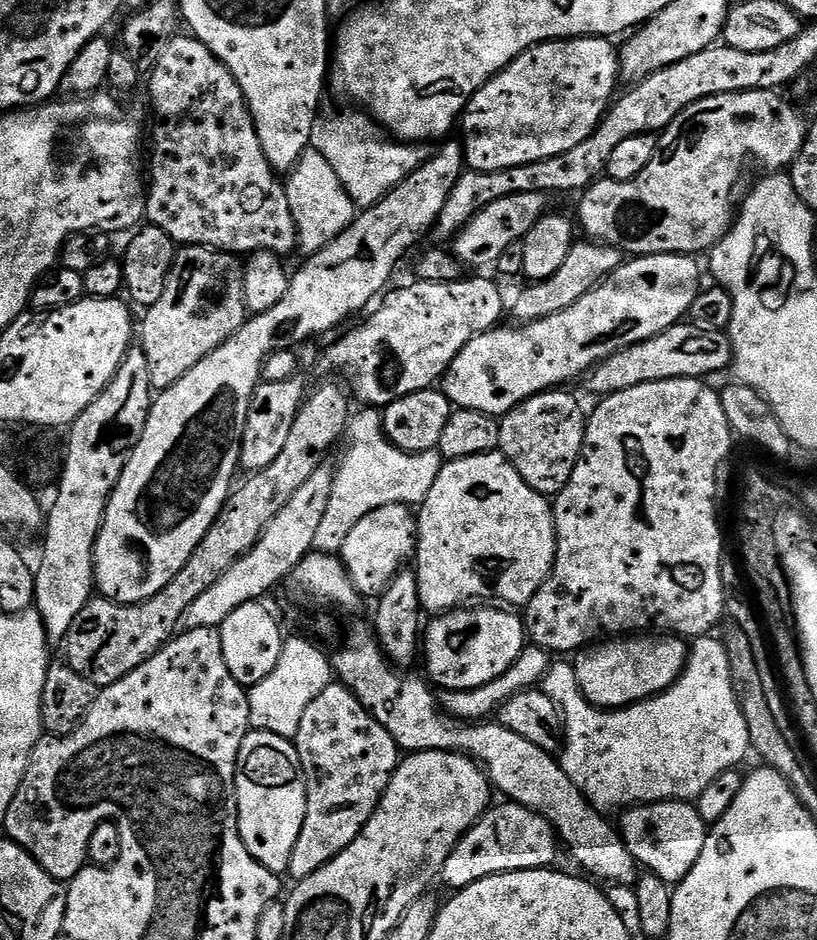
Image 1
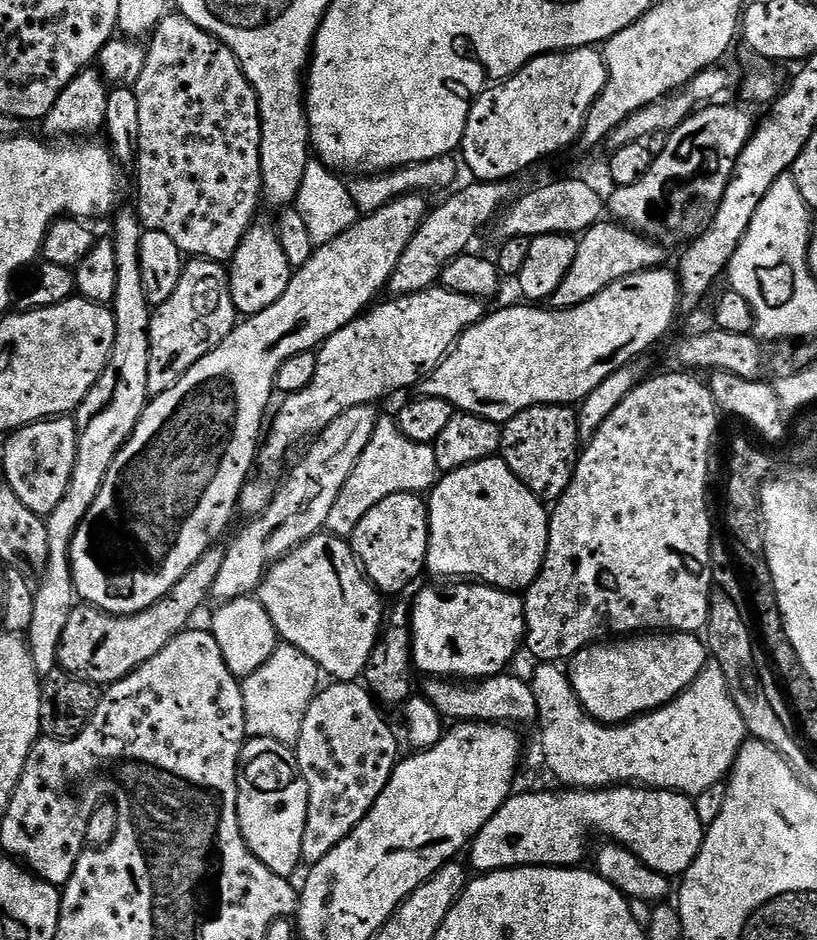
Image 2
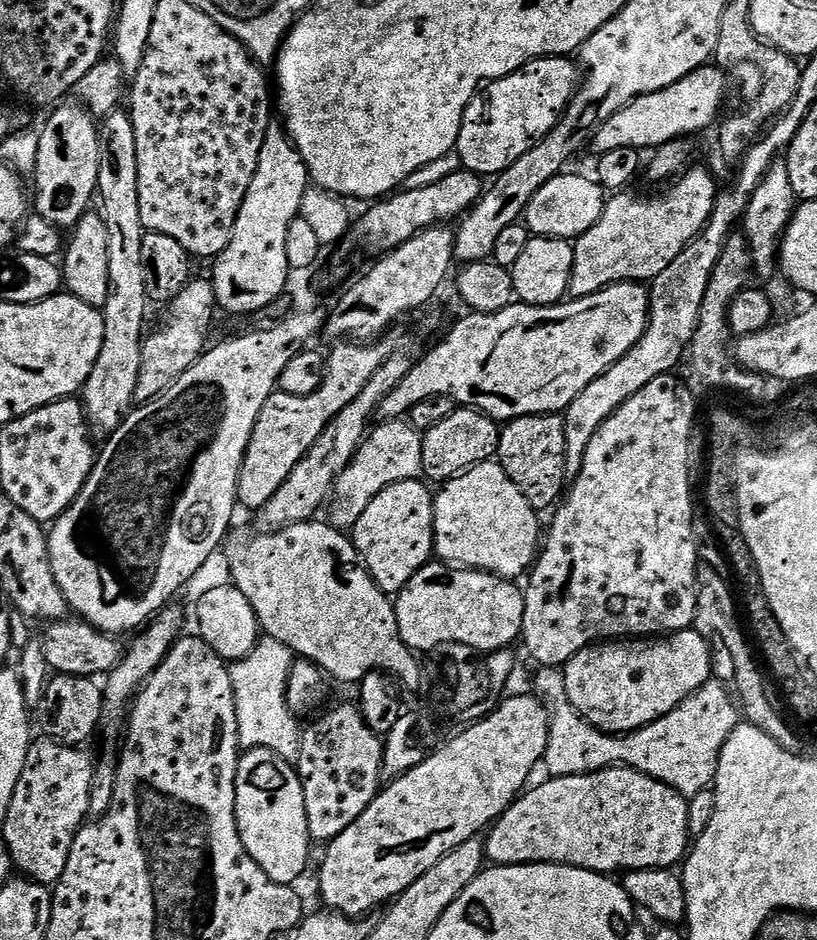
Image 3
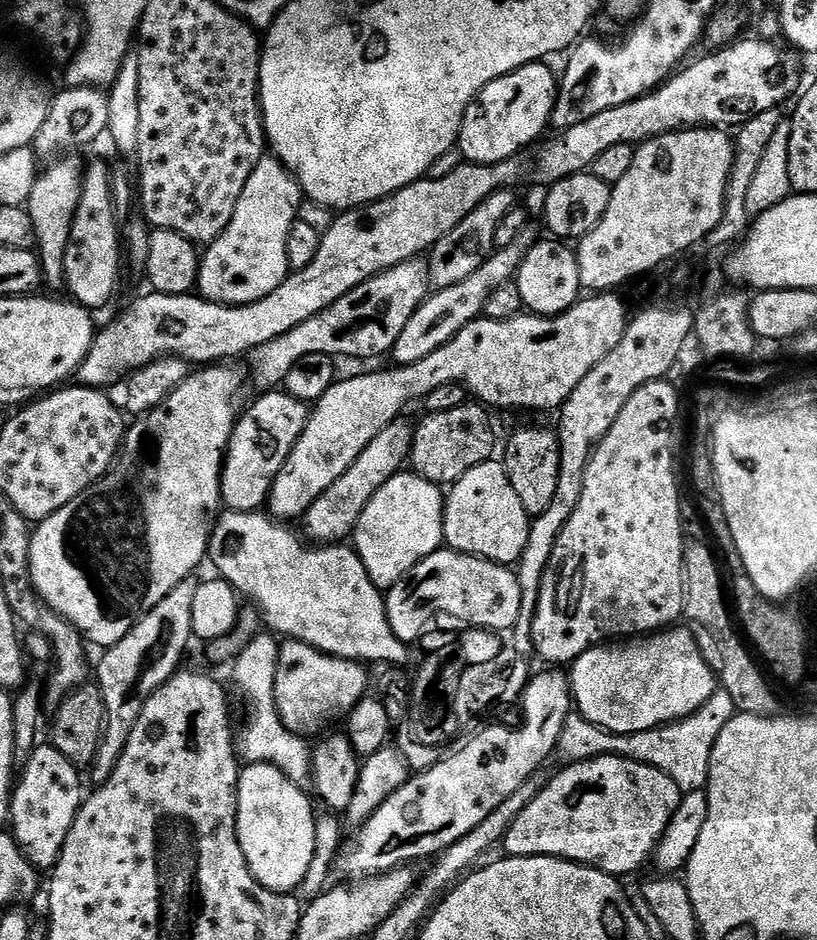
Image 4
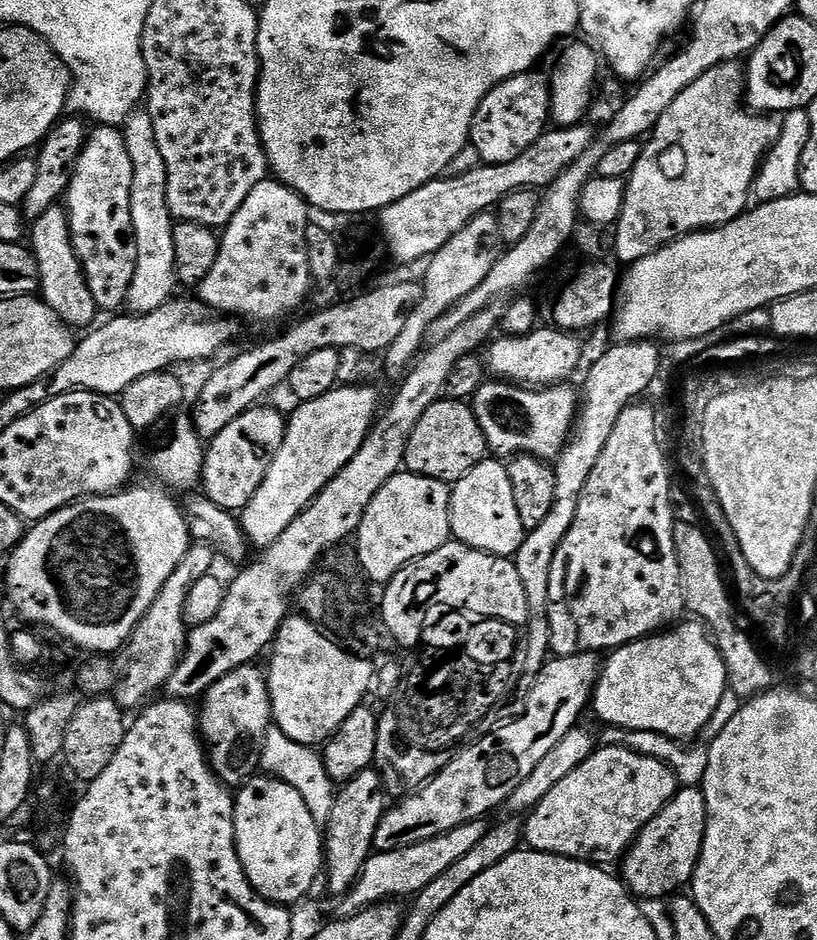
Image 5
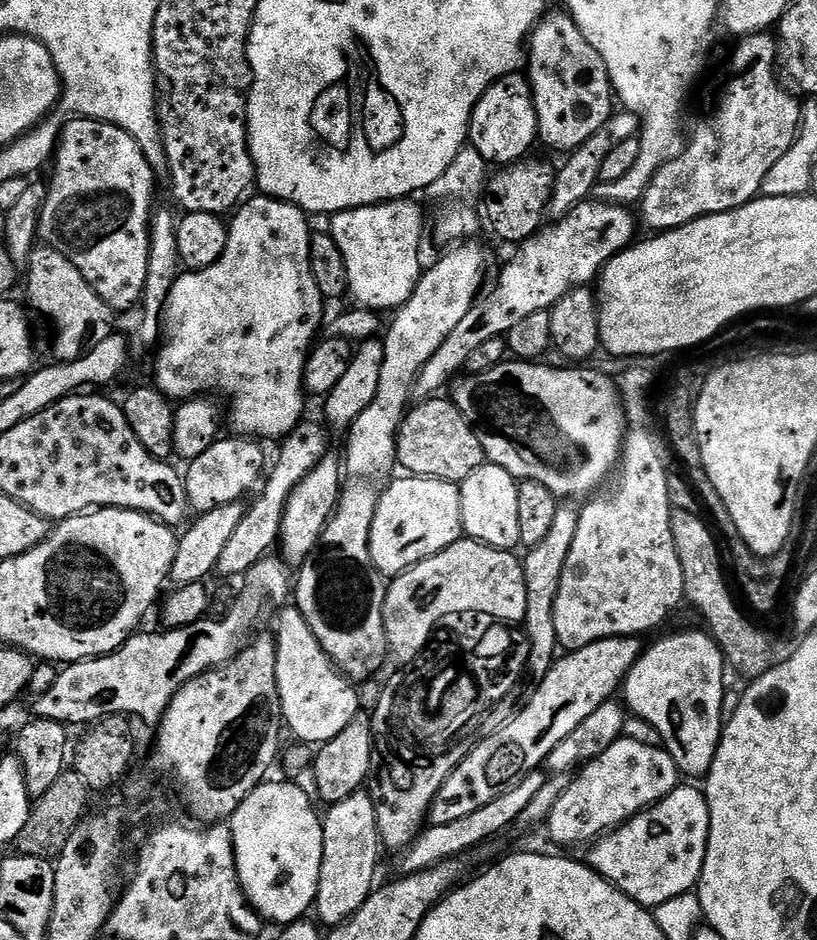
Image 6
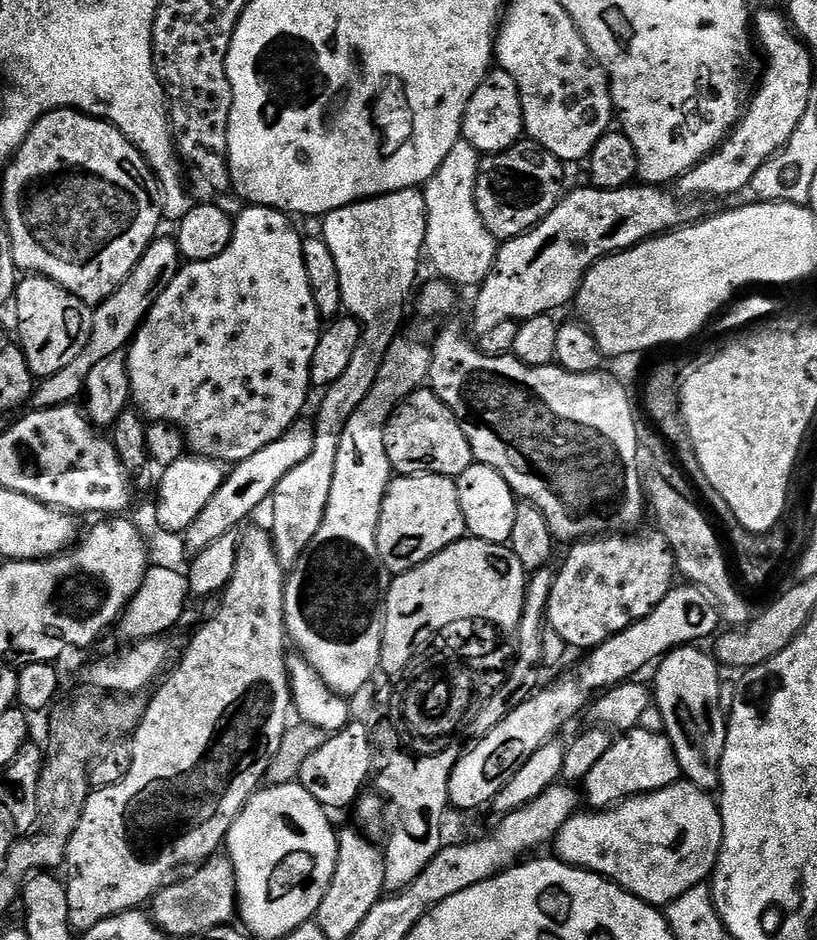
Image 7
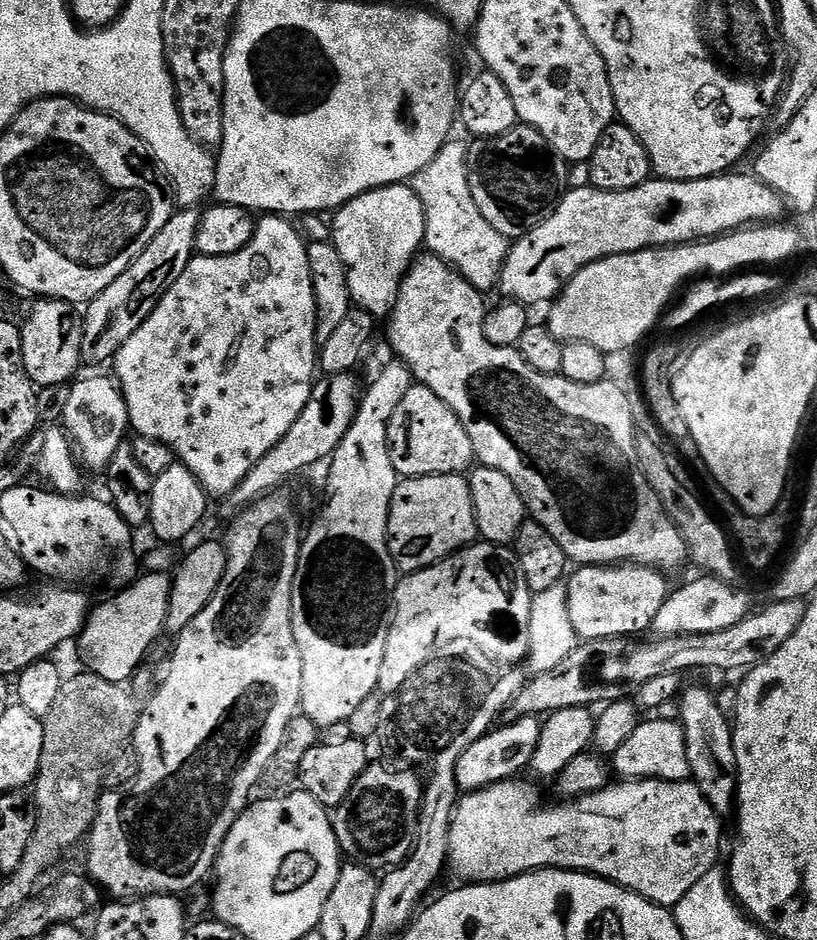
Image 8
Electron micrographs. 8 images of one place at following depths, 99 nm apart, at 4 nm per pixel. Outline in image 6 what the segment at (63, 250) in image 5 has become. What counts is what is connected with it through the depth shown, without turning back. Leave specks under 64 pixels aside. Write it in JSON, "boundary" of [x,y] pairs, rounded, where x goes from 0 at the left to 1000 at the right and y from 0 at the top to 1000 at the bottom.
{"boundary":[[[60,262],[40,263],[34,271],[32,286],[34,285],[34,319],[39,322],[40,333],[50,332],[61,344],[69,348],[69,359],[64,362],[64,374],[70,384],[93,383],[109,369],[108,352],[113,345],[122,345],[127,340],[130,324],[122,319],[120,313],[109,304],[97,287],[77,271]]]}

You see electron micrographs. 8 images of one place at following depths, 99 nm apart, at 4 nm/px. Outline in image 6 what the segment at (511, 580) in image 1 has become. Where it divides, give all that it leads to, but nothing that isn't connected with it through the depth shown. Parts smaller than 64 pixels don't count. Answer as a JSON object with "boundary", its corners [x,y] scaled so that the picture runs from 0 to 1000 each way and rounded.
{"boundary":[[[592,493],[575,509],[562,512],[563,546],[567,569],[601,583],[627,585],[636,579],[634,568],[634,521],[635,514],[614,496]]]}

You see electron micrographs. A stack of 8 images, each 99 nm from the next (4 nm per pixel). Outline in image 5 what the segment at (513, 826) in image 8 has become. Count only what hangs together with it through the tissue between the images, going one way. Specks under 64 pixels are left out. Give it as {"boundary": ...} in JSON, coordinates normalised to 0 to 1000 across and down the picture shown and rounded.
{"boundary":[[[852,836],[834,837],[826,849],[804,868],[796,870],[793,878],[785,883],[783,888],[774,897],[774,901],[761,912],[761,920],[764,919],[761,935],[775,954],[789,957],[818,955],[831,950],[836,946],[832,945],[836,940],[837,944],[846,941],[847,932],[852,929],[852,922],[857,916],[857,905],[859,904],[865,873],[867,863],[864,862],[862,845]]]}

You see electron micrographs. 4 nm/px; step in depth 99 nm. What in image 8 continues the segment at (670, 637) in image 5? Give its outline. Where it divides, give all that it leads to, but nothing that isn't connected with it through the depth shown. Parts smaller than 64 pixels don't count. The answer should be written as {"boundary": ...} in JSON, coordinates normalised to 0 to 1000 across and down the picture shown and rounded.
{"boundary":[[[838,731],[831,749],[830,768],[840,783],[840,806],[845,806],[846,829],[881,869],[895,869],[901,859],[901,807],[892,763],[891,766],[886,763],[880,747],[862,732]]]}

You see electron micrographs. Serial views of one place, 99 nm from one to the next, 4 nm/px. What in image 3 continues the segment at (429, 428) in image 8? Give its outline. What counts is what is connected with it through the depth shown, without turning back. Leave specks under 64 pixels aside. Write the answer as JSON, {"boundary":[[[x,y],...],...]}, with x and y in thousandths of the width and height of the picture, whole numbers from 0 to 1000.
{"boundary":[[[559,433],[558,438],[551,440],[551,445],[541,445],[541,449],[536,449],[536,453],[518,461],[519,506],[525,512],[547,513],[554,511],[557,506],[572,502],[583,494],[599,493],[606,486],[612,473],[612,456],[613,452],[608,448],[601,447],[595,440],[583,437],[580,434]]]}

